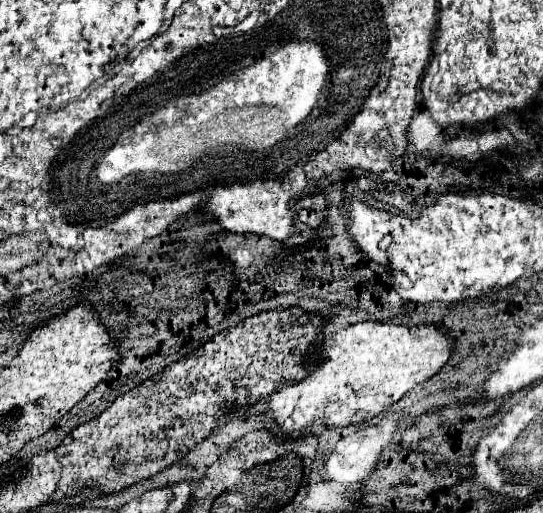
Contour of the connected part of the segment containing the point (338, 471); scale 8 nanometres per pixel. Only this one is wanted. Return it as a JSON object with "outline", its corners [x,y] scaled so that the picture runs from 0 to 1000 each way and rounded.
{"outline":[[[735,805],[735,809],[720,809],[709,813],[702,825],[683,828],[683,832],[669,832],[661,840],[654,840],[643,852],[632,852],[621,860],[617,875],[602,887],[599,895],[599,926],[610,934],[610,942],[628,942],[628,945],[643,945],[643,942],[657,942],[665,934],[672,934],[680,922],[687,922],[694,914],[694,887],[705,875],[716,875],[724,867],[724,844],[731,836],[731,821],[738,813],[746,813],[750,805]]]}

